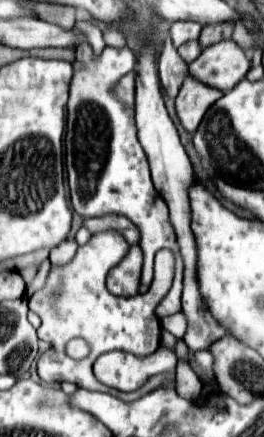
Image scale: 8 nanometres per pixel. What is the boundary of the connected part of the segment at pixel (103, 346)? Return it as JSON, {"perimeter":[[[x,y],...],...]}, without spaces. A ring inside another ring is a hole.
{"perimeter":[[[108,230],[108,232],[94,234],[88,240],[88,244],[78,248],[78,252],[70,264],[52,266],[46,286],[30,298],[30,302],[28,302],[30,310],[36,312],[42,320],[42,324],[38,328],[38,338],[50,342],[50,348],[38,360],[38,376],[44,382],[60,382],[60,380],[72,382],[80,388],[106,392],[106,394],[112,394],[126,402],[142,398],[144,394],[154,392],[166,384],[175,386],[175,375],[165,373],[152,376],[148,386],[142,386],[136,392],[120,392],[120,390],[112,390],[112,388],[100,384],[92,372],[94,360],[104,352],[126,350],[136,356],[148,356],[160,344],[160,320],[154,314],[154,308],[170,290],[174,268],[170,268],[170,284],[166,284],[166,290],[148,290],[146,294],[136,294],[130,298],[114,296],[106,290],[106,274],[112,266],[116,266],[116,262],[120,262],[124,258],[126,252],[128,252],[128,242],[118,232]],[[70,338],[88,340],[88,344],[92,348],[90,356],[84,360],[68,358],[64,352],[64,344]]]}

